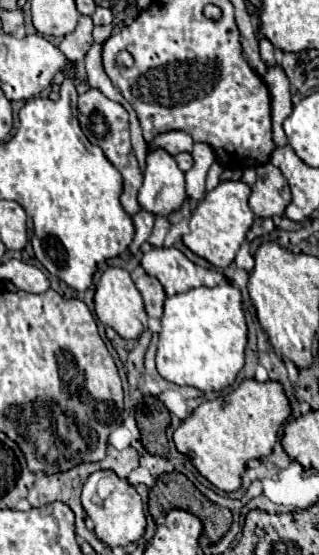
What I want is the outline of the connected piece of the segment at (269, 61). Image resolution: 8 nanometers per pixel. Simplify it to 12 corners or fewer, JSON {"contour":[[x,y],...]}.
{"contour":[[259,39],[261,59],[275,67],[275,49],[267,39]]}

